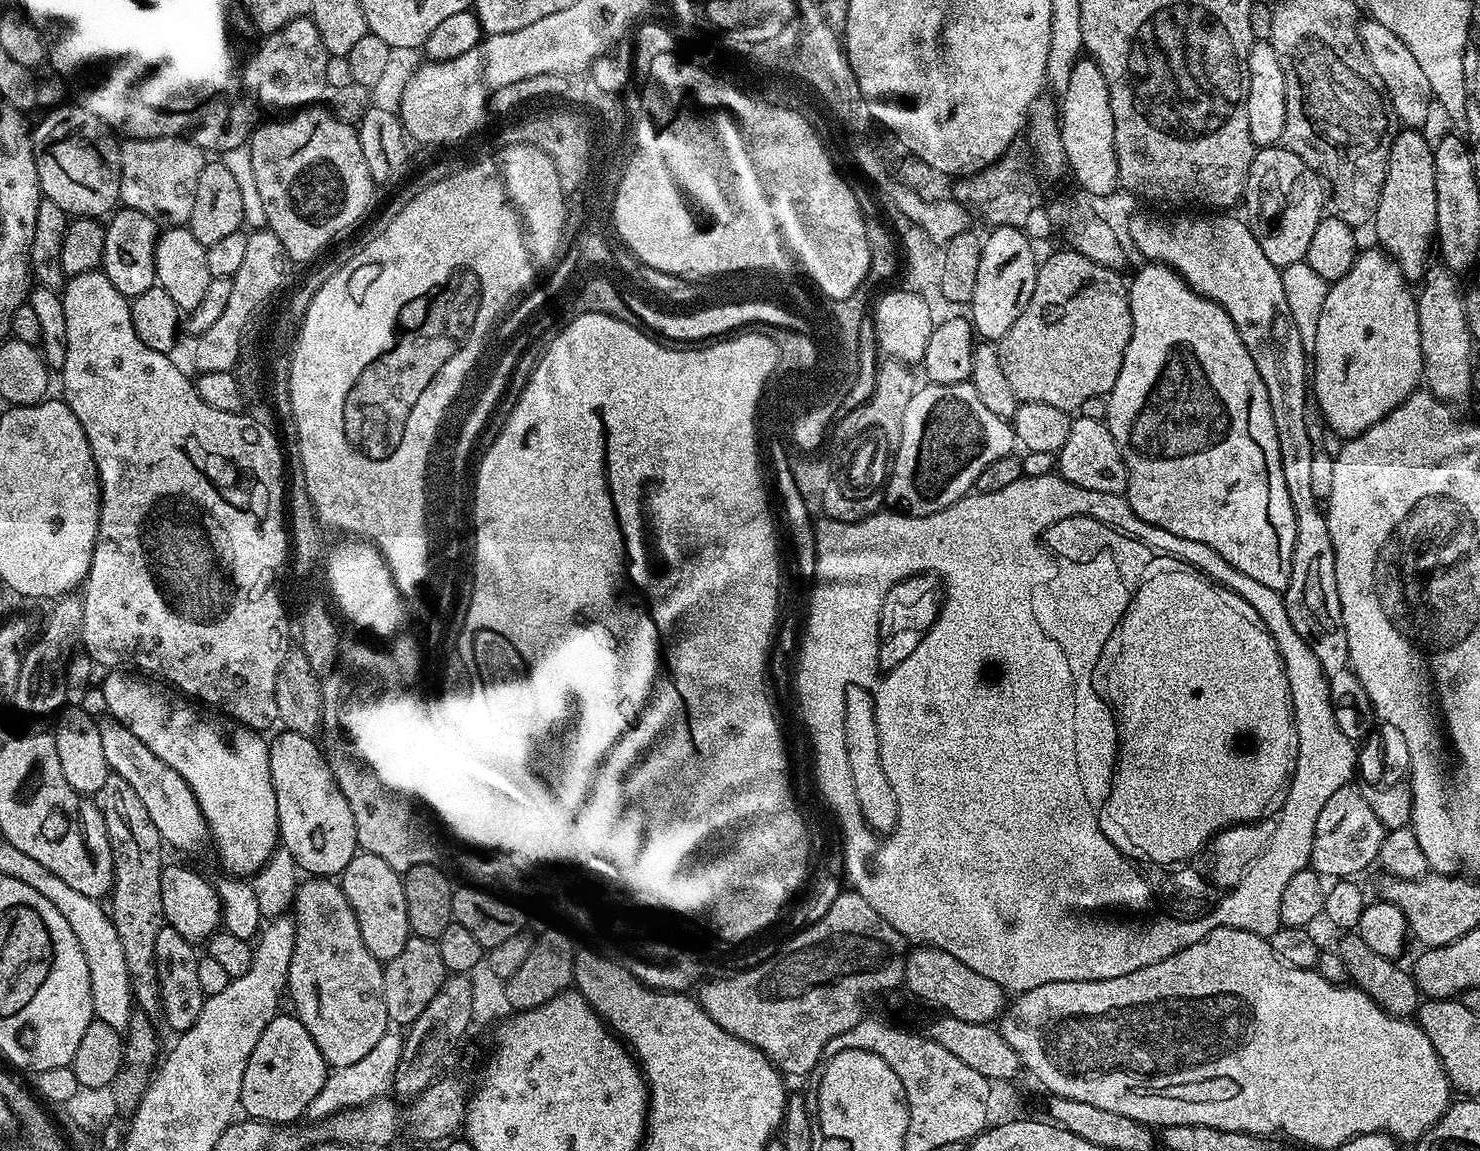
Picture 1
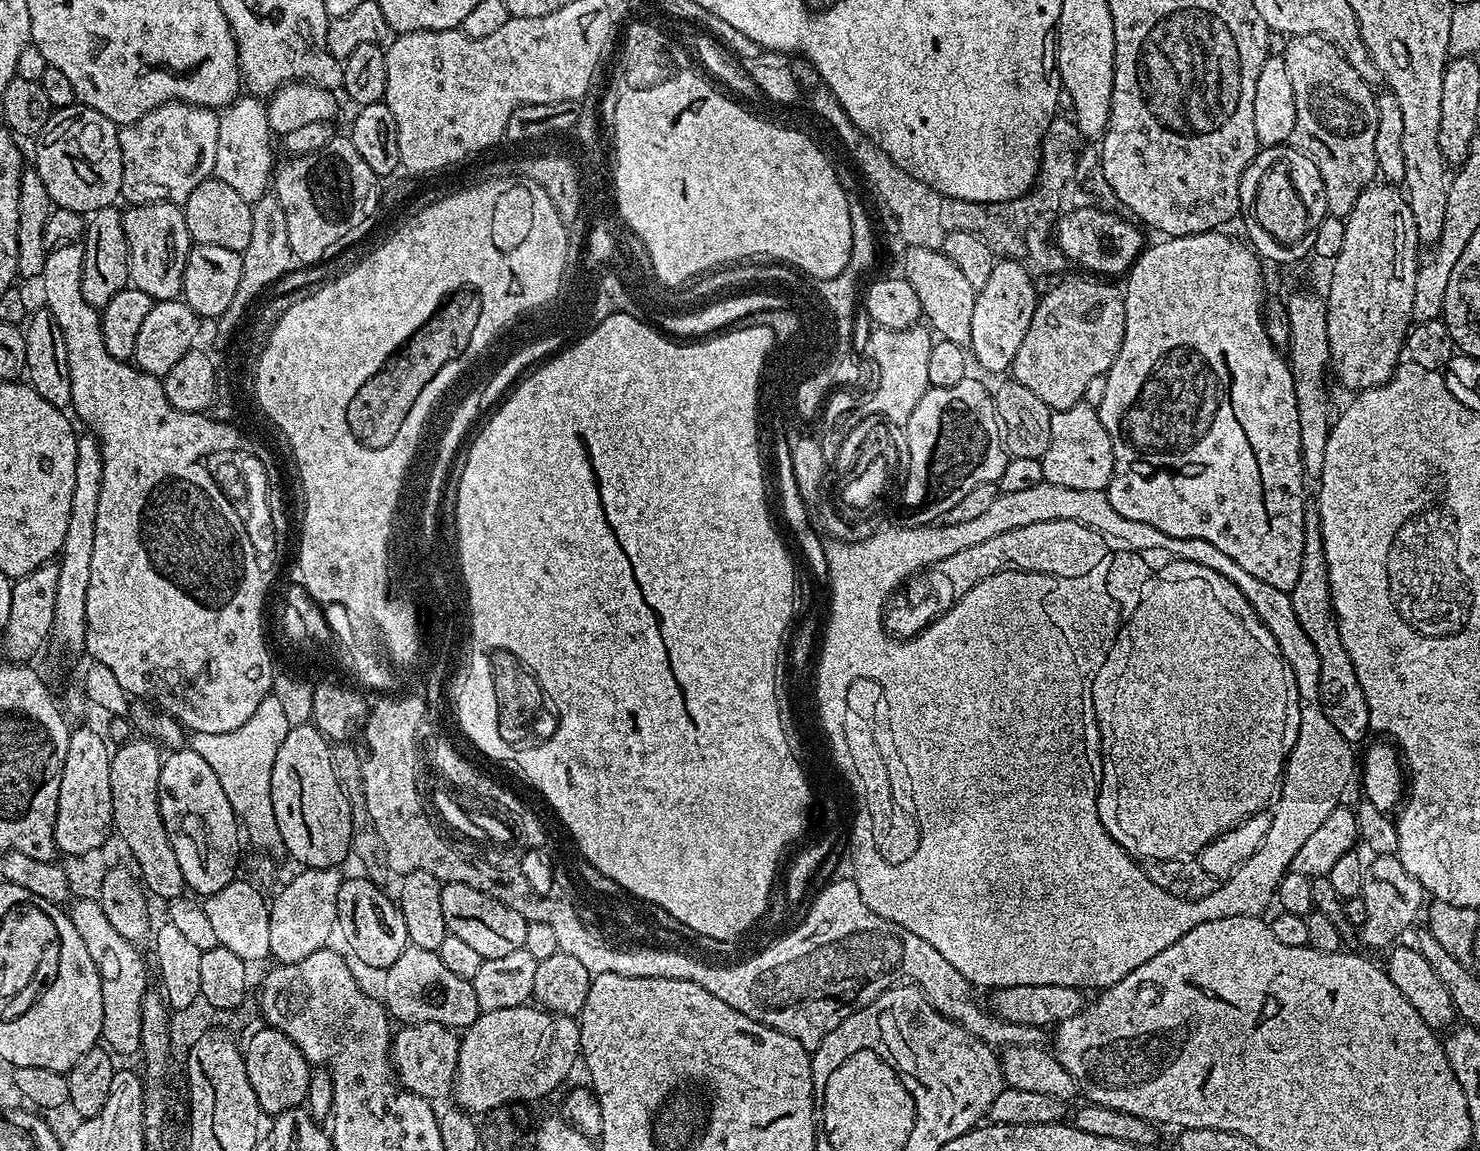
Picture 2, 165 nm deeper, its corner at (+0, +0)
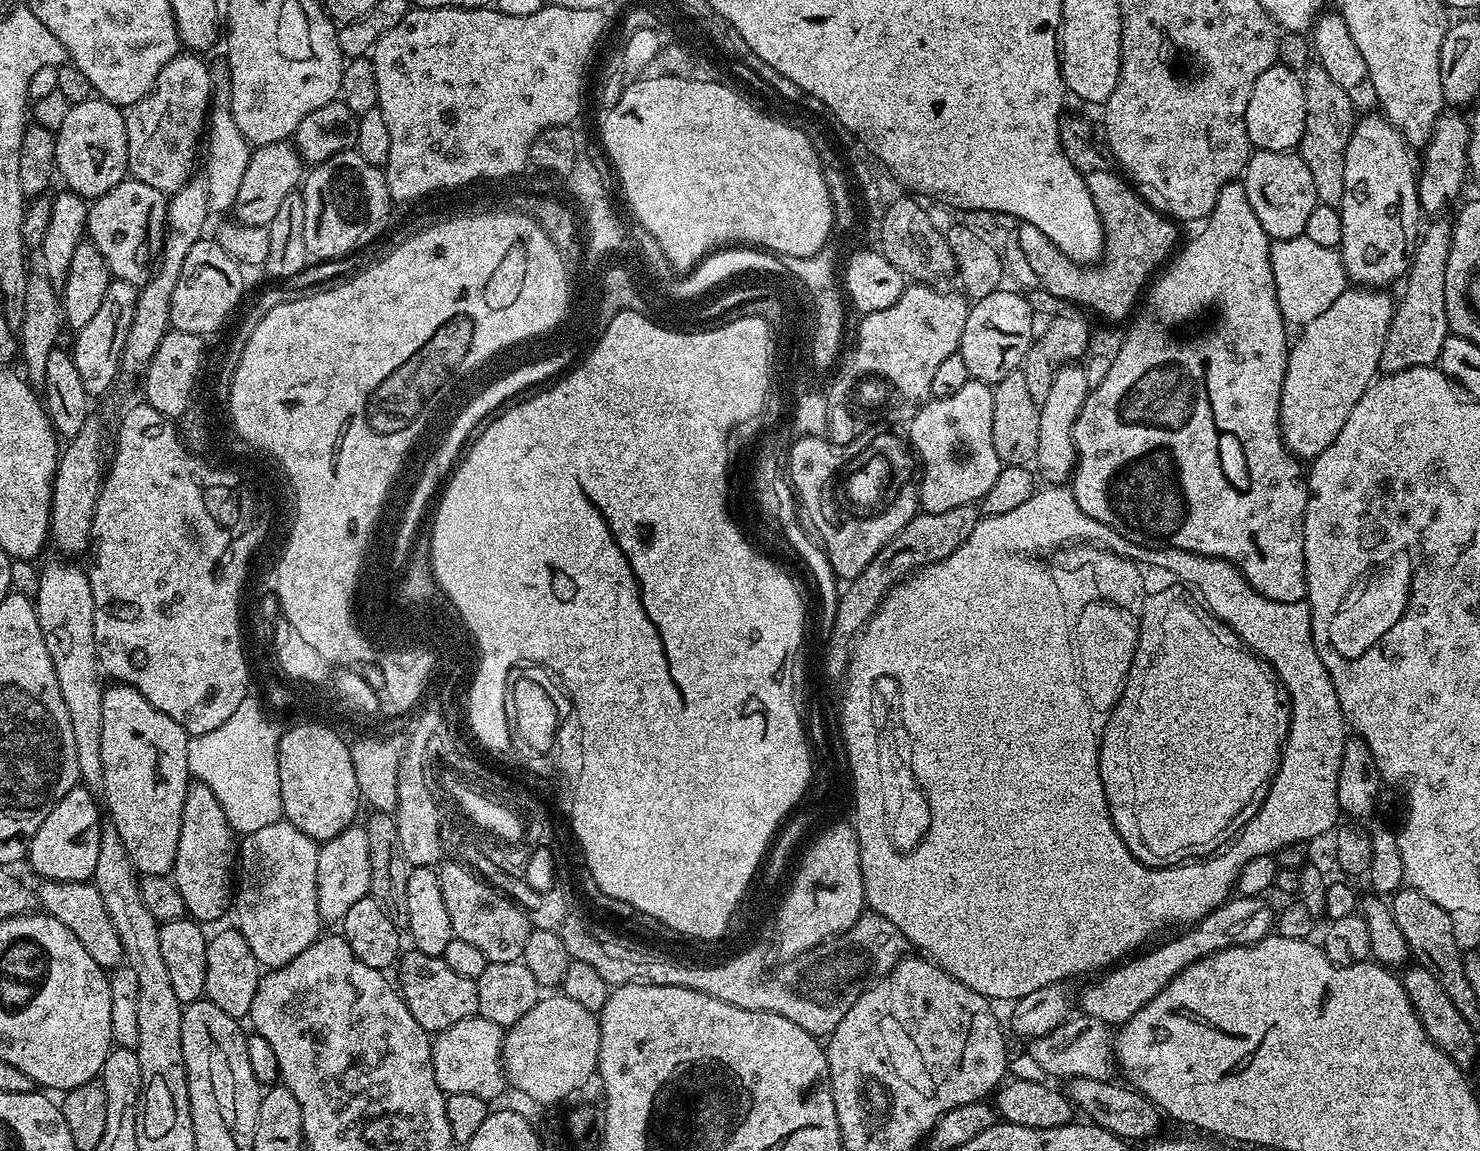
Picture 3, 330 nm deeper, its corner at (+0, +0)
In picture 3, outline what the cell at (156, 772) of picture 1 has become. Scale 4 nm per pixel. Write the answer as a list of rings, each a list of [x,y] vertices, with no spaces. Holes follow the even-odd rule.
[[[193,783],[183,803],[182,827],[172,879],[183,898],[185,911],[202,924],[220,919],[231,903],[234,867],[238,858],[236,834],[213,791],[202,783]]]

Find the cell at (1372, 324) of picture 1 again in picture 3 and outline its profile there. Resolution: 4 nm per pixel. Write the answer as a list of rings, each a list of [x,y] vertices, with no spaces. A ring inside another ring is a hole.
[[[1364,114],[1357,119],[1356,129],[1352,131],[1350,142],[1346,146],[1346,158],[1344,159],[1344,181],[1346,182],[1346,190],[1342,194],[1342,202],[1340,203],[1340,217],[1342,218],[1342,242],[1339,246],[1341,260],[1344,263],[1347,272],[1347,279],[1353,285],[1363,286],[1368,290],[1384,290],[1392,284],[1396,279],[1403,277],[1410,267],[1413,252],[1416,251],[1417,243],[1422,235],[1422,223],[1420,224],[1420,216],[1422,217],[1422,209],[1420,199],[1418,198],[1418,168],[1412,165],[1413,149],[1404,141],[1404,136],[1383,114]]]

